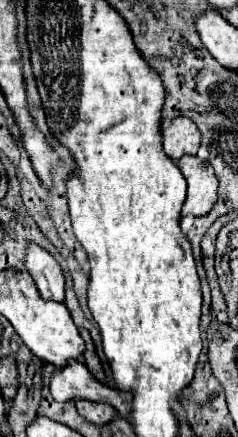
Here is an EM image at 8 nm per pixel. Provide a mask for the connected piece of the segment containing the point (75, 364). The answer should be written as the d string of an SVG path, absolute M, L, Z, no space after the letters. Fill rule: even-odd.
M70 360L64 368L56 368L52 372L50 392L52 392L54 400L58 400L58 402L66 402L72 398L106 402L106 404L114 406L124 418L128 418L128 412L130 412L128 404L132 404L130 394L122 394L122 392L98 382L88 372L84 362L80 362L80 360Z

